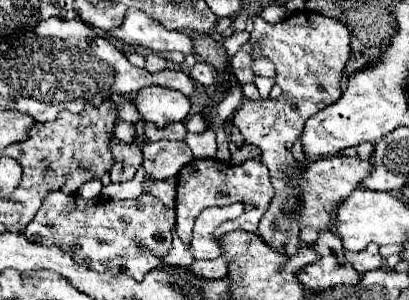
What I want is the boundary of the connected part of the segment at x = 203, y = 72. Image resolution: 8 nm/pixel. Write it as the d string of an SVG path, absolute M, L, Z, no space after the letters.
M196 62L192 68L190 68L190 76L202 84L202 86L212 86L214 84L214 70L212 66L208 66L206 62Z

